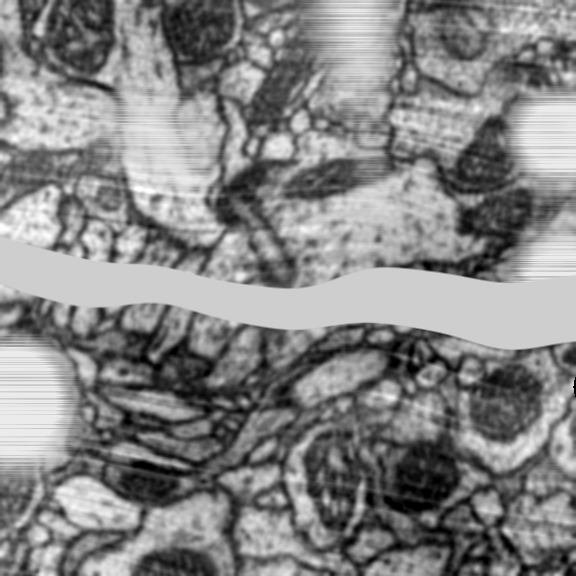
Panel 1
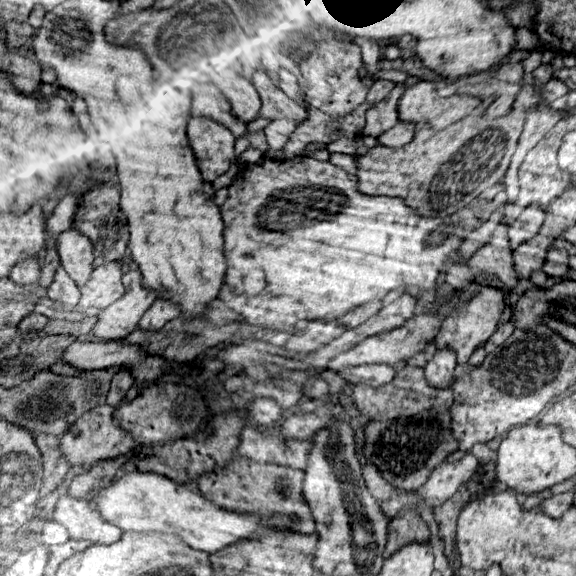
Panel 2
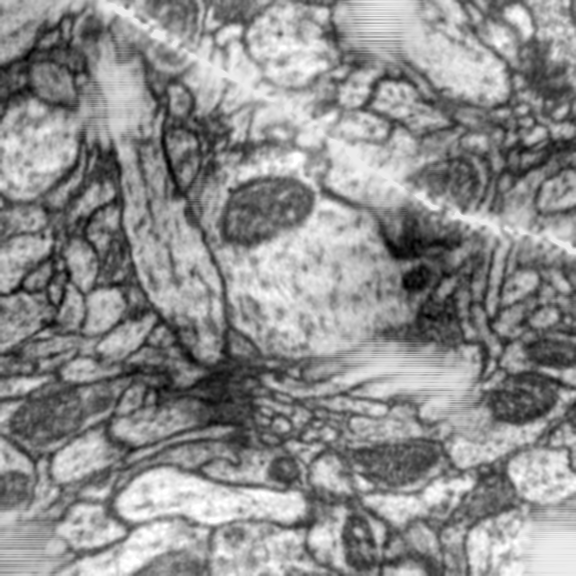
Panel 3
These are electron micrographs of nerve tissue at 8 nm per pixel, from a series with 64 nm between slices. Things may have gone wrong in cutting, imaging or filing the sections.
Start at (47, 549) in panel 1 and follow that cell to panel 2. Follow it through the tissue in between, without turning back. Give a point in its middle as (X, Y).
(28, 573)

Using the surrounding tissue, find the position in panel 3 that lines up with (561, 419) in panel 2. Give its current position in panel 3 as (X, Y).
(564, 443)

